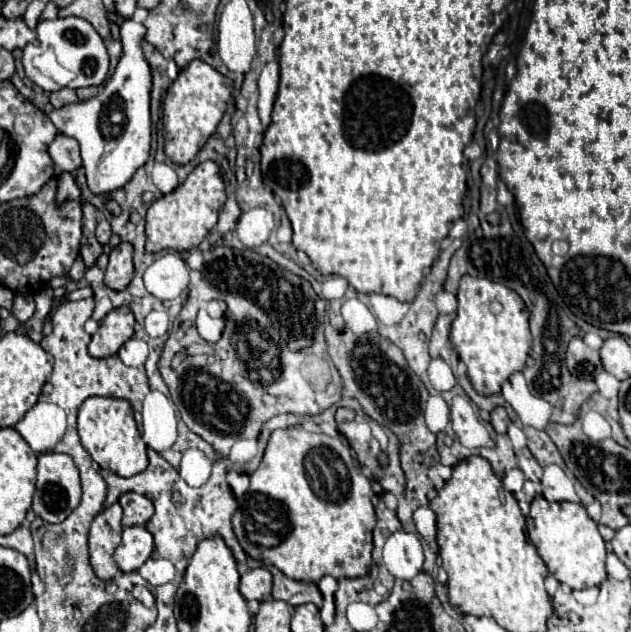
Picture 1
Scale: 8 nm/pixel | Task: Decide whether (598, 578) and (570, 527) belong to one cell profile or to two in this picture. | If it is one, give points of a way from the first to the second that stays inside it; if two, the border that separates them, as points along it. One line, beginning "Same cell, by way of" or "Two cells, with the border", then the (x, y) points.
Same cell, by way of (589, 574)

